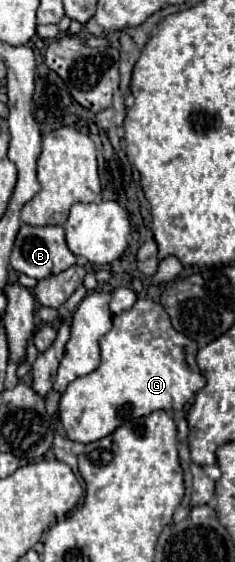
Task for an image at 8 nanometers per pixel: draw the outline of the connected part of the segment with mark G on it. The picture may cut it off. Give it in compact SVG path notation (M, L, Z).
M137 299L129 311L115 315L111 331L107 331L101 337L99 345L101 345L101 365L93 373L75 379L59 401L61 423L65 427L65 435L71 441L79 443L99 441L111 435L117 427L125 425L127 421L145 417L157 409L181 411L187 405L187 401L193 399L201 387L205 387L205 377L201 375L195 363L197 343L175 331L165 309L153 299Z

